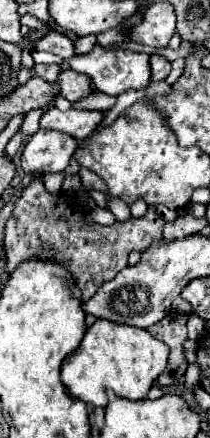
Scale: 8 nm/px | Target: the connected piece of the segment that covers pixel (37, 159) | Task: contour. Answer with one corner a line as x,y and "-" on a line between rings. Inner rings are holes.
40,129
28,141
22,151
22,169
28,175
34,173
60,173
70,165
78,141
72,135
60,131

